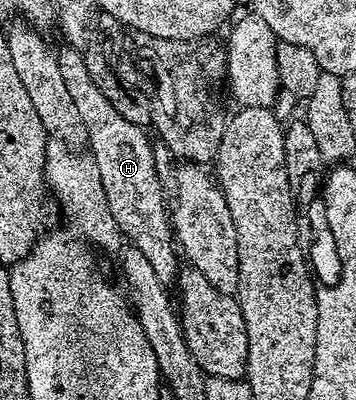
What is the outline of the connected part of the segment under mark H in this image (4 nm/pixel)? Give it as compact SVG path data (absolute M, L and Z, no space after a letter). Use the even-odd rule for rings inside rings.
M66 47L70 48L57 49L56 52L63 87L84 125L90 159L98 170L106 204L118 233L147 259L160 284L171 287L177 281L180 262L178 264L174 256L172 225L167 205L163 204L162 188L146 130L116 113L90 79L83 53L72 49L75 47Z

